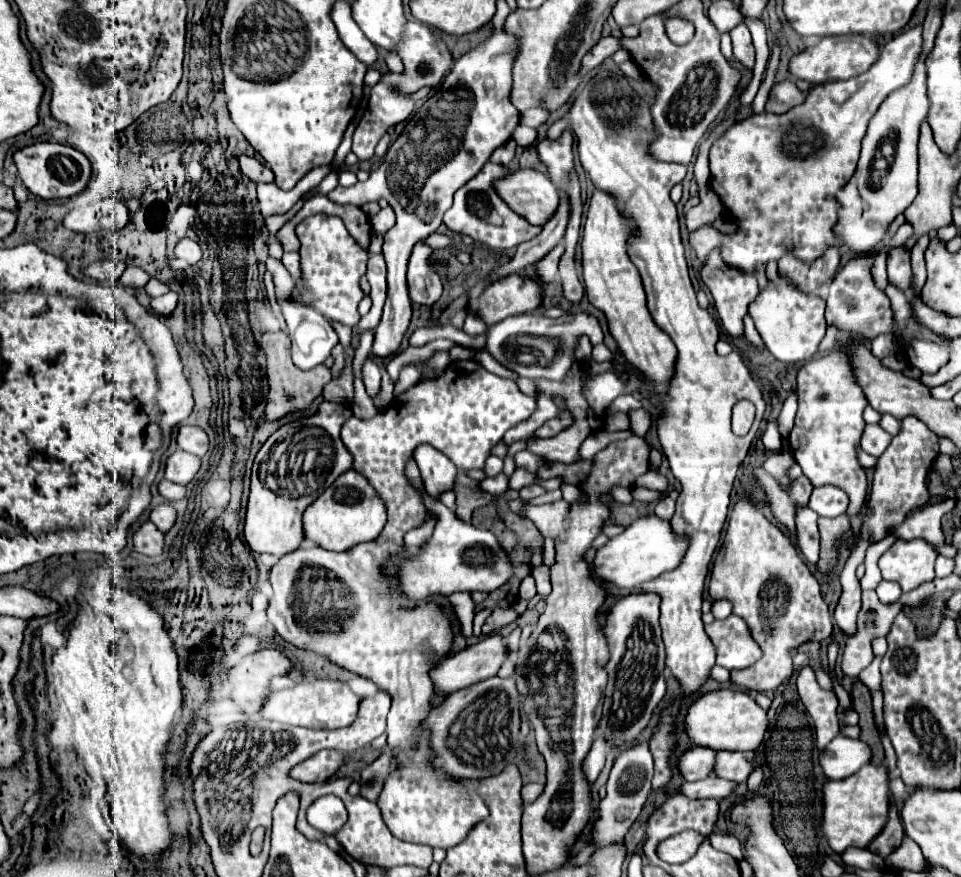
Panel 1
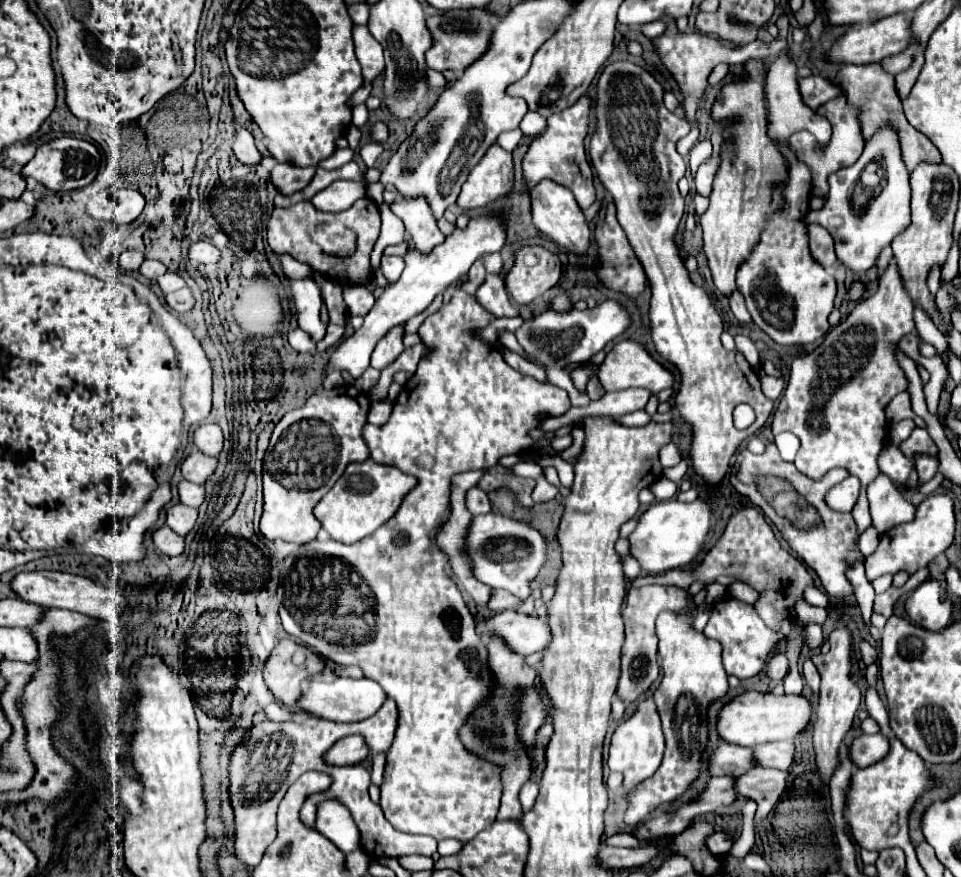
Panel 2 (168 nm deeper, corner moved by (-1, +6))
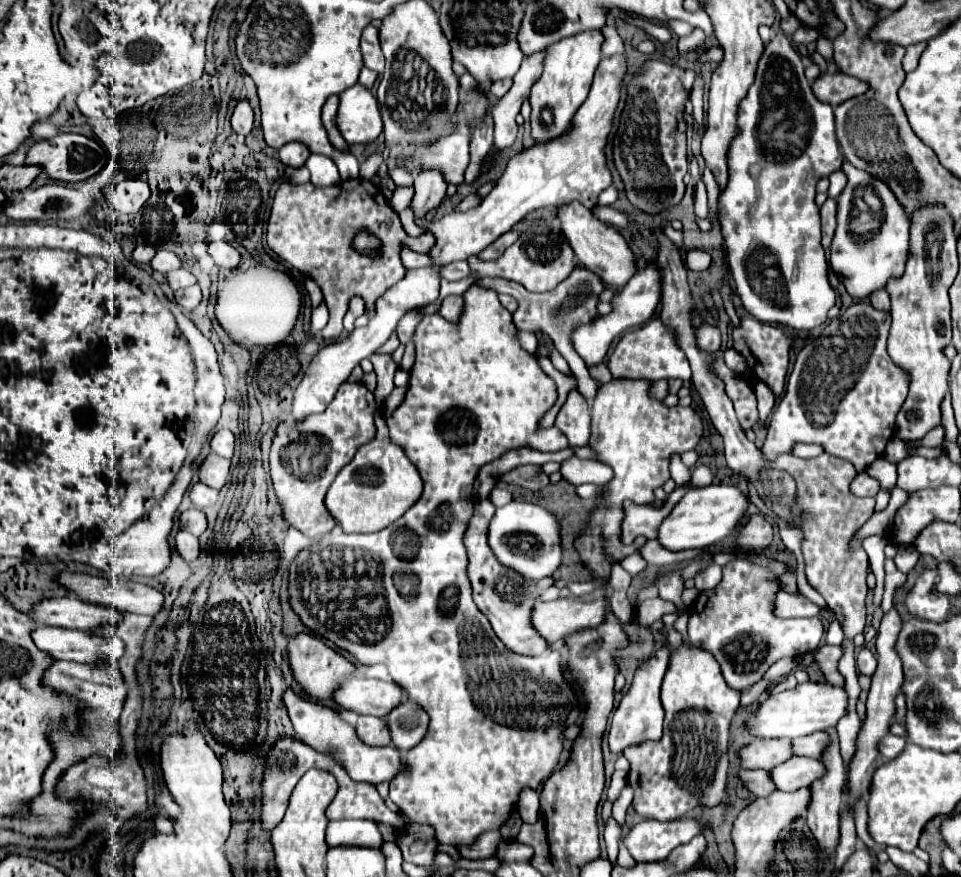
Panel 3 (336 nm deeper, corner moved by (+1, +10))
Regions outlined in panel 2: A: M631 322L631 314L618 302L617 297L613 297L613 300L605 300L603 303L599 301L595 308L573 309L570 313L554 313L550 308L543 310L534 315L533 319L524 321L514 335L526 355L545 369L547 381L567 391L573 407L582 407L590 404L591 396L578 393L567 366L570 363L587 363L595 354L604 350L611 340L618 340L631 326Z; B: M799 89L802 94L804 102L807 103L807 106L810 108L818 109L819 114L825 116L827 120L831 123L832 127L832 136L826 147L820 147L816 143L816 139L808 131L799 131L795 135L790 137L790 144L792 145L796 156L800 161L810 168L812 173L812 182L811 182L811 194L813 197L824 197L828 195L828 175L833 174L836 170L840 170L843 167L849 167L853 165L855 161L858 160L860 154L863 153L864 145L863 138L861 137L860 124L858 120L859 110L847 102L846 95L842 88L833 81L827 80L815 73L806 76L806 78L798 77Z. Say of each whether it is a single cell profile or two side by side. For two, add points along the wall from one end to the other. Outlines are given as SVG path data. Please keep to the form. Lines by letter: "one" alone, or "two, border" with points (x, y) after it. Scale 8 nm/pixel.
A: one
B: two, border (844, 95), (837, 96), (817, 108)

